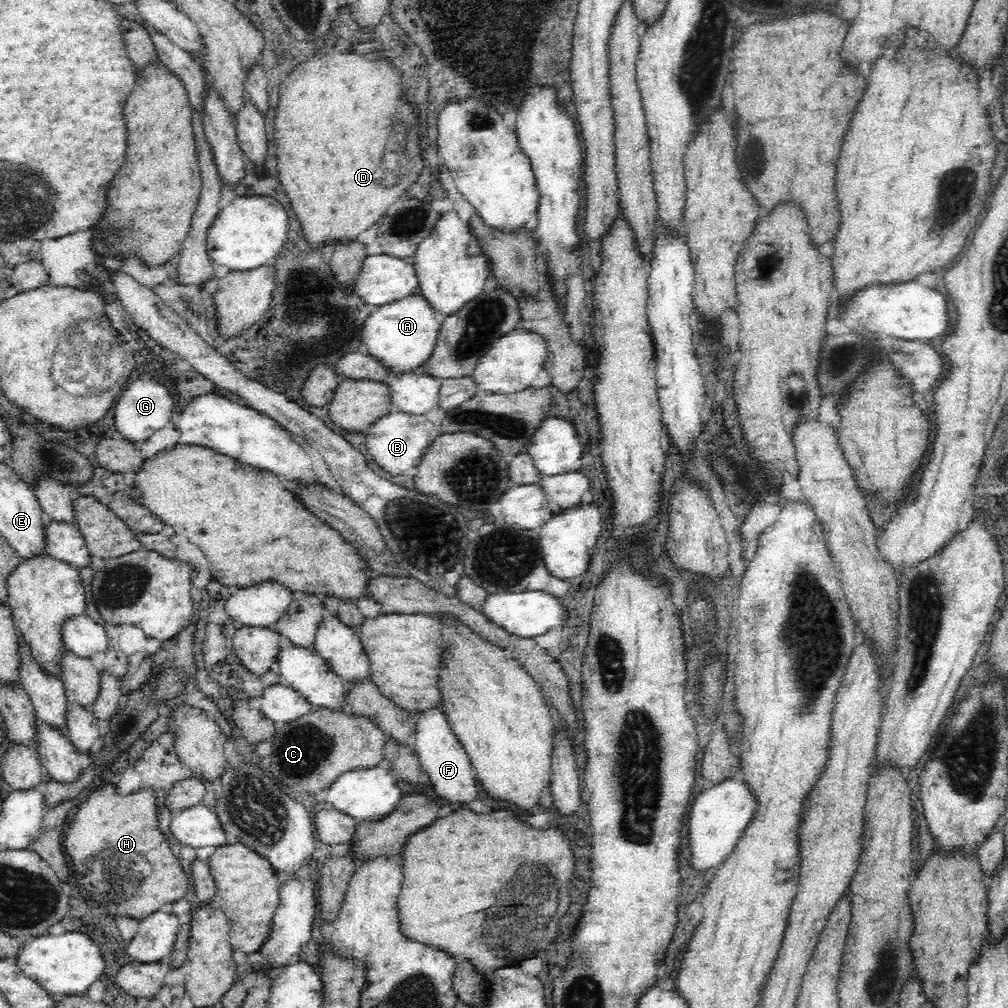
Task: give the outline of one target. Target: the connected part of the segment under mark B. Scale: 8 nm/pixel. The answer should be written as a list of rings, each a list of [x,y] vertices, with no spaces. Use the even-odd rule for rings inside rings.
[[[392,411],[372,422],[365,433],[365,445],[374,462],[390,475],[404,475],[420,462],[422,454],[438,436],[437,428],[426,415]]]

